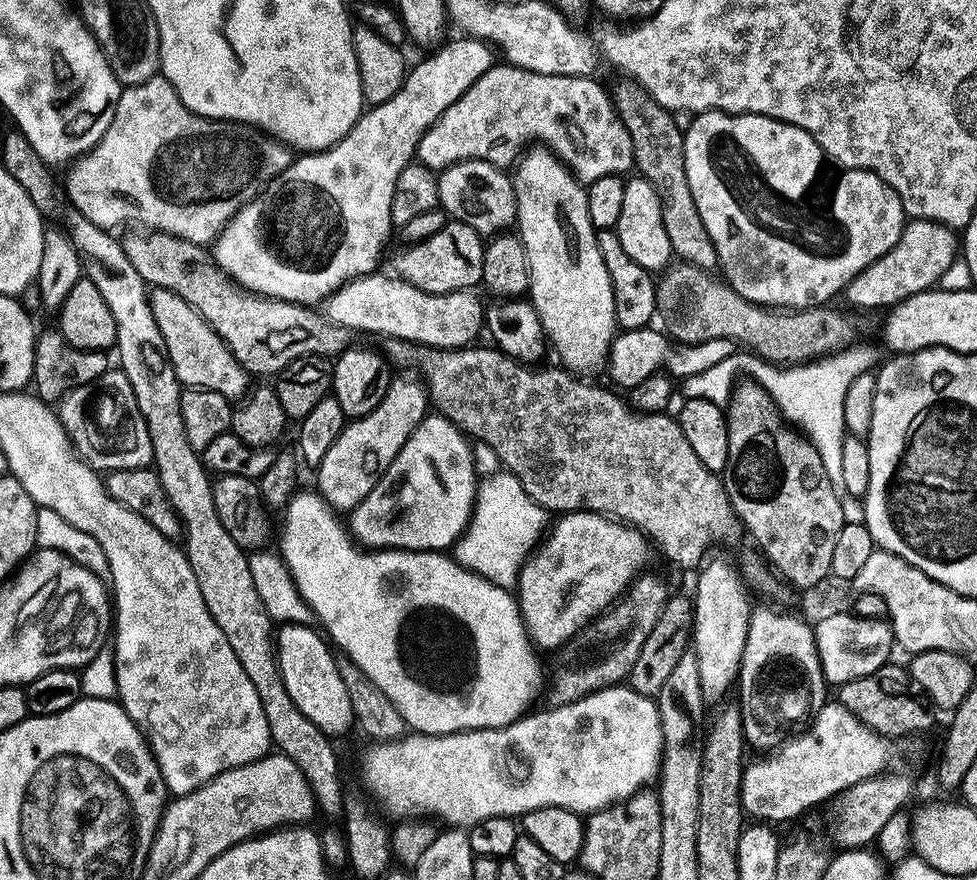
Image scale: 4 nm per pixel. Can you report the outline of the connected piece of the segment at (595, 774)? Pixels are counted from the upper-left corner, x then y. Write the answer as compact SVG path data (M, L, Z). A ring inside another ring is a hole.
M613 686L592 692L569 704L557 704L545 707L545 709L545 712L529 711L519 720L507 724L504 728L475 728L472 732L451 732L445 736L405 734L399 739L373 743L371 745L373 748L366 749L364 757L360 760L360 776L364 779L365 784L363 787L366 789L367 795L376 804L380 803L390 815L400 816L396 818L435 818L437 821L445 820L448 823L445 825L467 830L486 818L498 818L499 816L521 818L526 813L538 810L540 807L564 807L568 811L579 814L599 812L602 808L629 800L635 792L647 789L651 785L648 783L651 780L653 783L659 777L661 757L664 755L664 738L660 711L653 697L638 694L627 686Z

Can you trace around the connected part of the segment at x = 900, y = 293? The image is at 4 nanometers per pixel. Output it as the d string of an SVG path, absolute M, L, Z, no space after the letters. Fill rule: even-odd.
M909 219L904 225L902 234L882 258L870 262L862 274L858 274L849 282L844 289L843 299L848 299L856 308L883 308L889 310L904 299L910 298L911 295L918 294L920 291L935 289L939 285L942 274L950 270L950 266L958 259L958 236L953 229L947 228L944 224L939 224L933 220Z

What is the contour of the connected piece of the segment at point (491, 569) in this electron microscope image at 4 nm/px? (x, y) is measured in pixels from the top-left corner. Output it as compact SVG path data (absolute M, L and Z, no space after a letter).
M501 470L476 485L476 500L468 526L454 545L454 559L491 584L509 590L517 587L522 566L541 543L550 524L550 513L518 482L513 472Z

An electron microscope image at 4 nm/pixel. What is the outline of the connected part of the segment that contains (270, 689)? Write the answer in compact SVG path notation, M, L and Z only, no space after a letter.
M69 207L64 220L68 237L72 240L74 250L78 250L80 267L83 275L102 294L106 306L110 306L110 314L114 314L114 326L116 327L115 355L120 355L119 371L126 374L130 386L134 390L134 398L138 402L138 410L146 422L146 430L150 434L150 446L152 447L152 464L157 478L160 480L162 490L175 510L176 517L180 520L182 529L182 551L190 562L190 570L194 570L194 578L198 578L198 590L202 590L202 602L206 602L206 610L210 610L210 618L226 634L226 642L230 642L238 662L242 662L242 670L250 678L254 690L258 690L258 699L262 702L262 710L266 714L266 726L270 726L273 745L283 755L290 757L294 766L302 770L306 782L312 793L316 795L316 803L321 813L328 816L339 817L344 811L344 796L346 785L340 781L340 768L336 765L336 752L332 749L333 741L298 706L294 706L294 698L286 691L286 682L282 682L280 667L276 661L276 649L274 647L274 621L268 615L266 606L258 594L258 586L254 586L254 574L250 574L248 565L249 553L240 548L238 542L227 533L226 527L222 526L218 511L214 508L212 497L212 483L210 473L204 467L201 453L187 441L186 426L183 425L179 402L182 385L180 379L174 374L172 360L168 357L168 341L165 332L160 329L158 322L152 313L152 307L148 301L150 295L149 285L144 283L142 274L126 258L126 250L119 239L115 240L113 233L107 228L94 226L90 218L86 218L76 208Z

